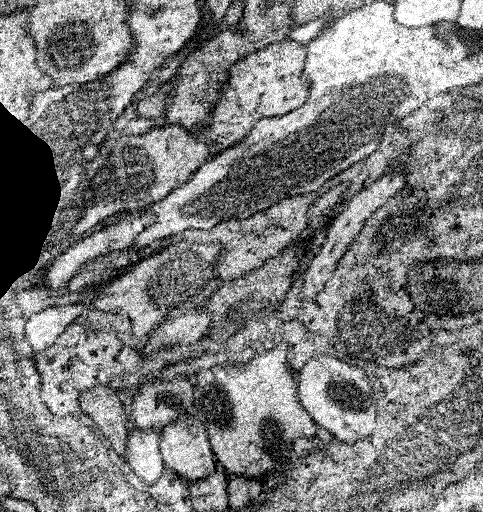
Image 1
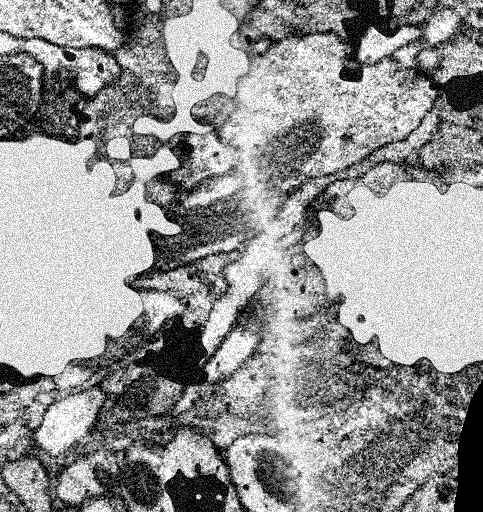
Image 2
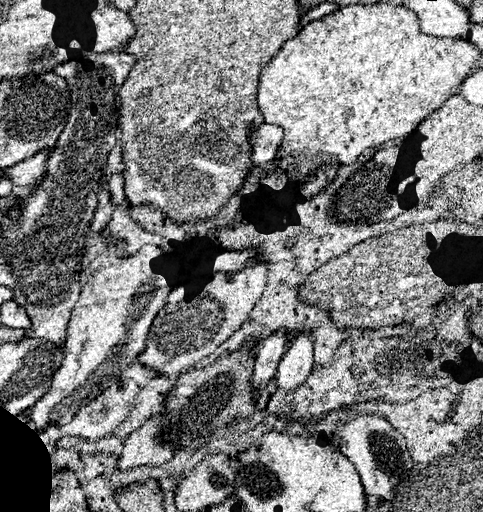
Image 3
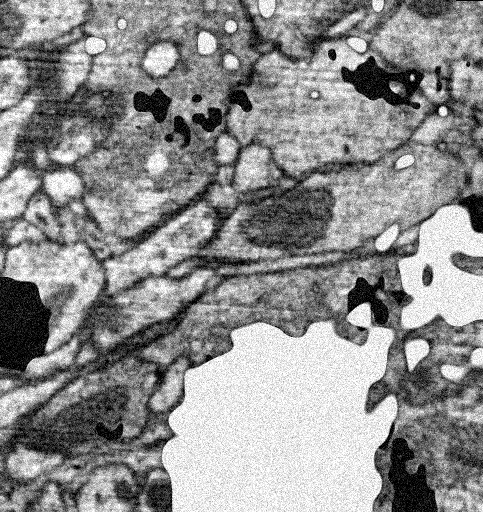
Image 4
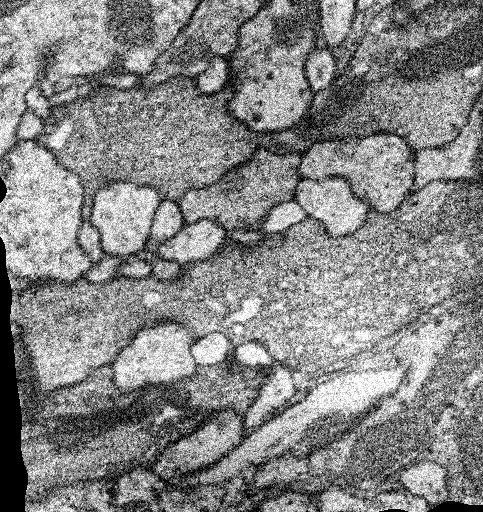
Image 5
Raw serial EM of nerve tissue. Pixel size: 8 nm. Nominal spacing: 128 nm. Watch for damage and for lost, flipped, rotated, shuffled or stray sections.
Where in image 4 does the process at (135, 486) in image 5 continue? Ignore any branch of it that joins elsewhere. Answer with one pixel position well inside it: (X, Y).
(25, 462)

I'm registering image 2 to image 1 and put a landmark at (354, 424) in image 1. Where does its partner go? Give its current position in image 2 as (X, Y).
(272, 486)

